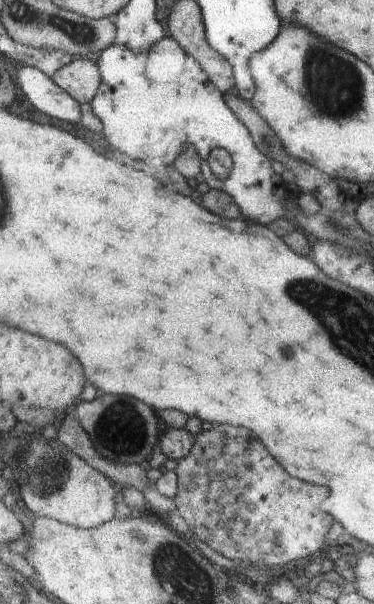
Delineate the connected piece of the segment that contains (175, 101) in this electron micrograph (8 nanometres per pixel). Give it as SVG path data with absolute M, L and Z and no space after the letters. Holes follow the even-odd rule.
M167 35L144 53L136 53L128 46L115 42L100 54L97 62L102 71L102 85L90 105L92 111L101 119L104 138L111 142L110 146L115 146L133 160L149 162L155 166L171 166L187 146L195 146L201 154L202 170L209 188L227 191L238 203L243 219L268 227L279 219L288 218L292 212L289 202L297 202L297 198L288 190L281 175L273 170L272 160L259 150L247 126L231 107L227 106L222 90L219 90L197 60L187 54L178 40ZM217 147L224 148L233 160L232 169L225 180L219 180L214 176L207 164L211 150Z

